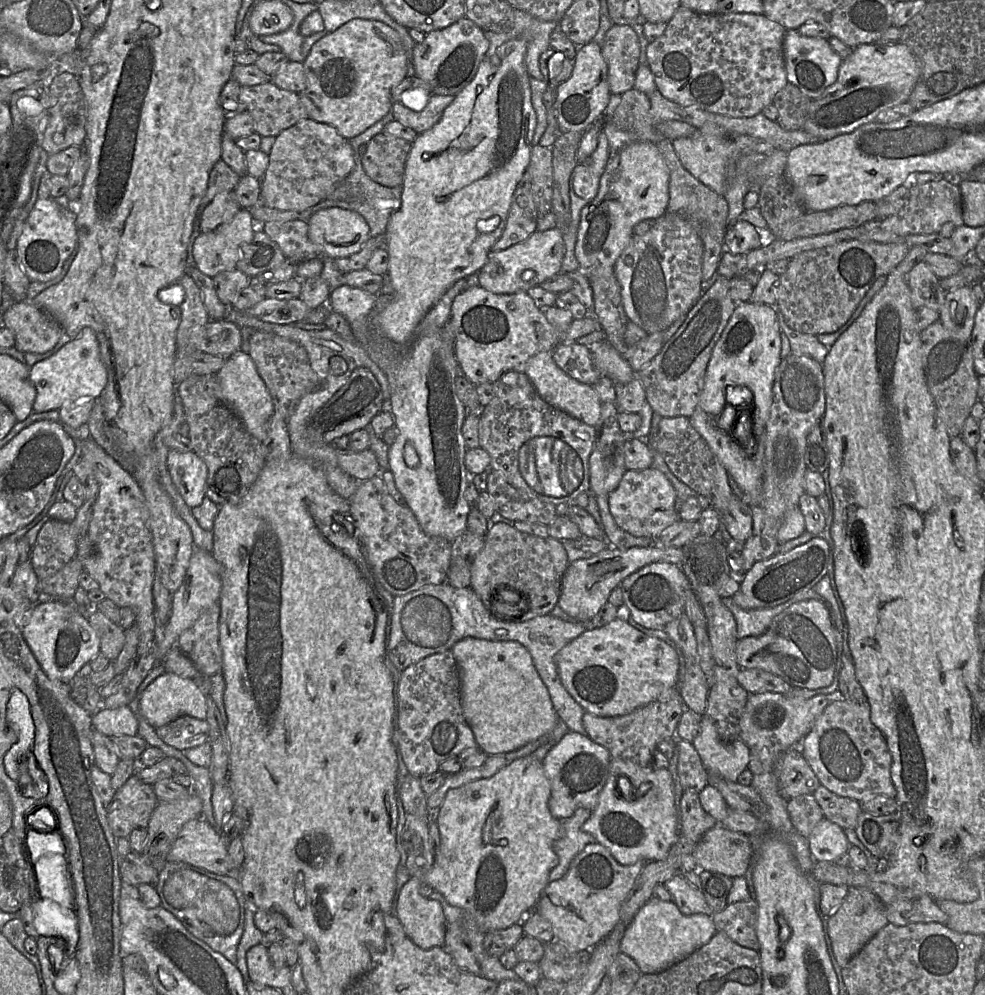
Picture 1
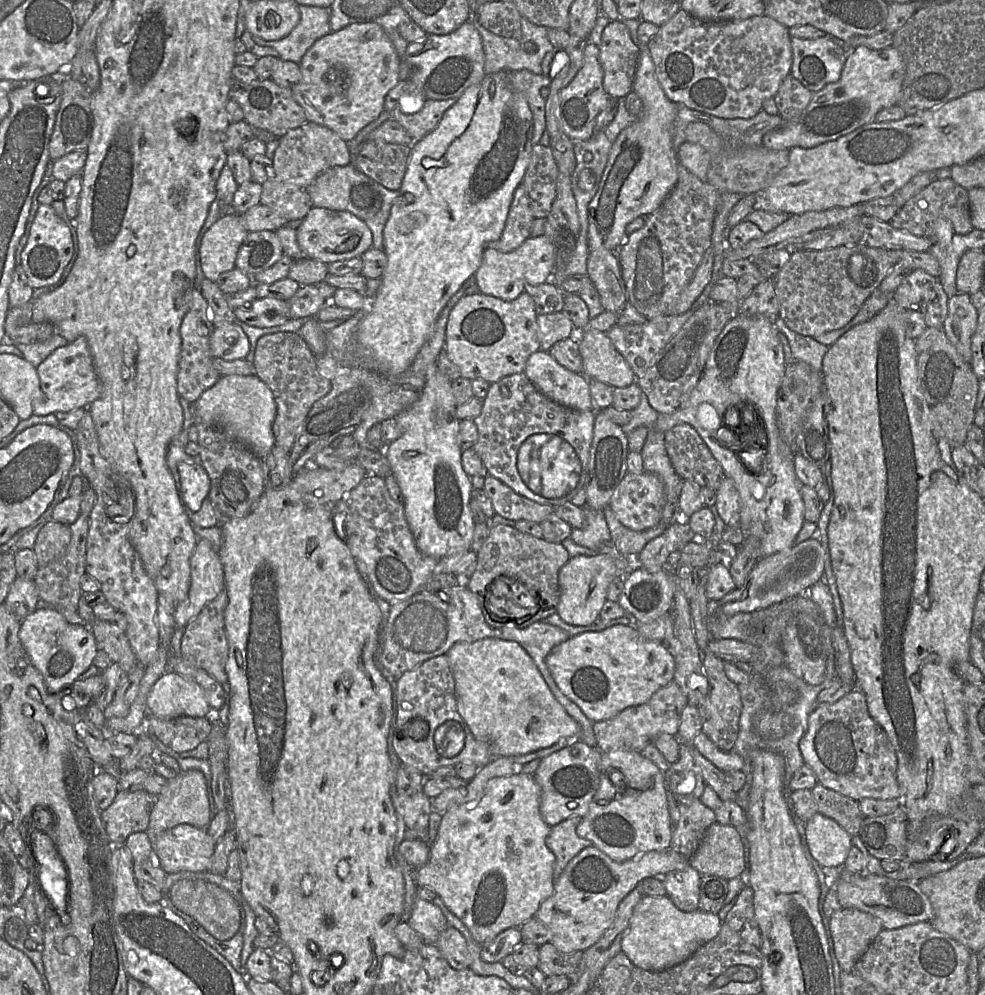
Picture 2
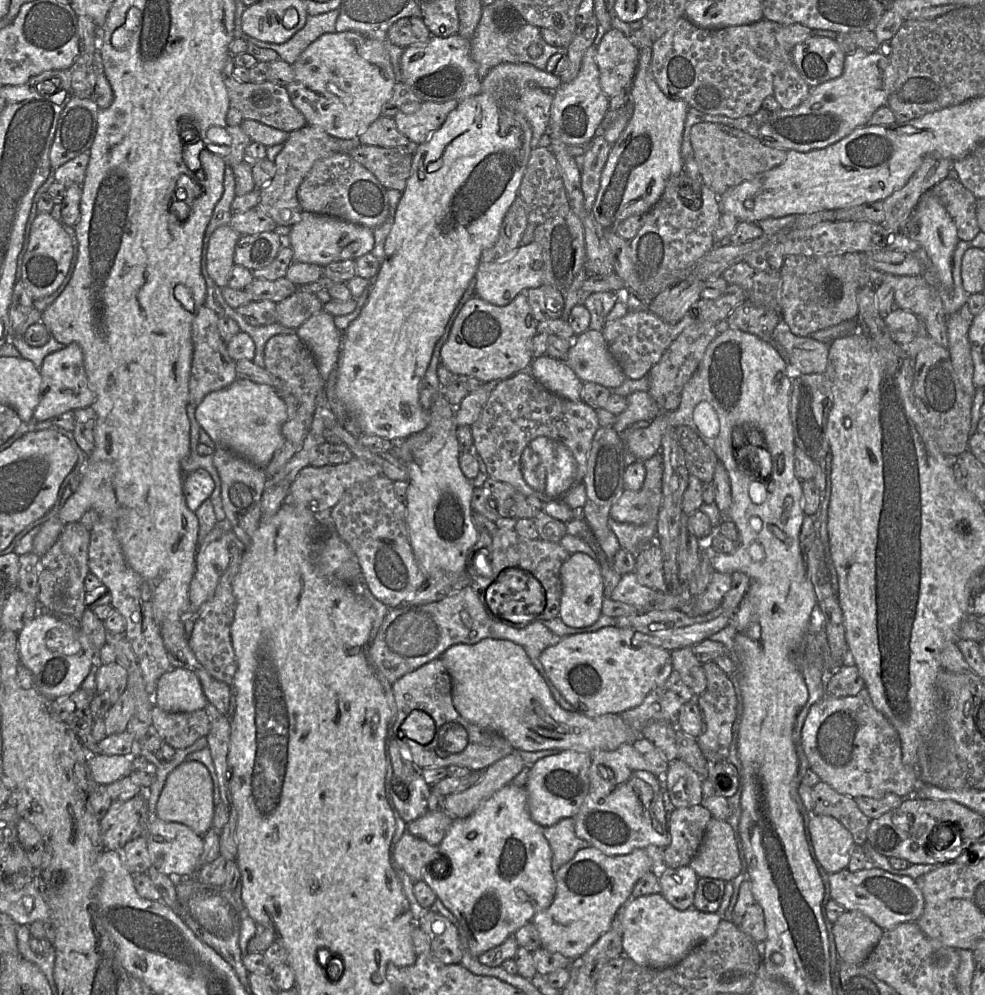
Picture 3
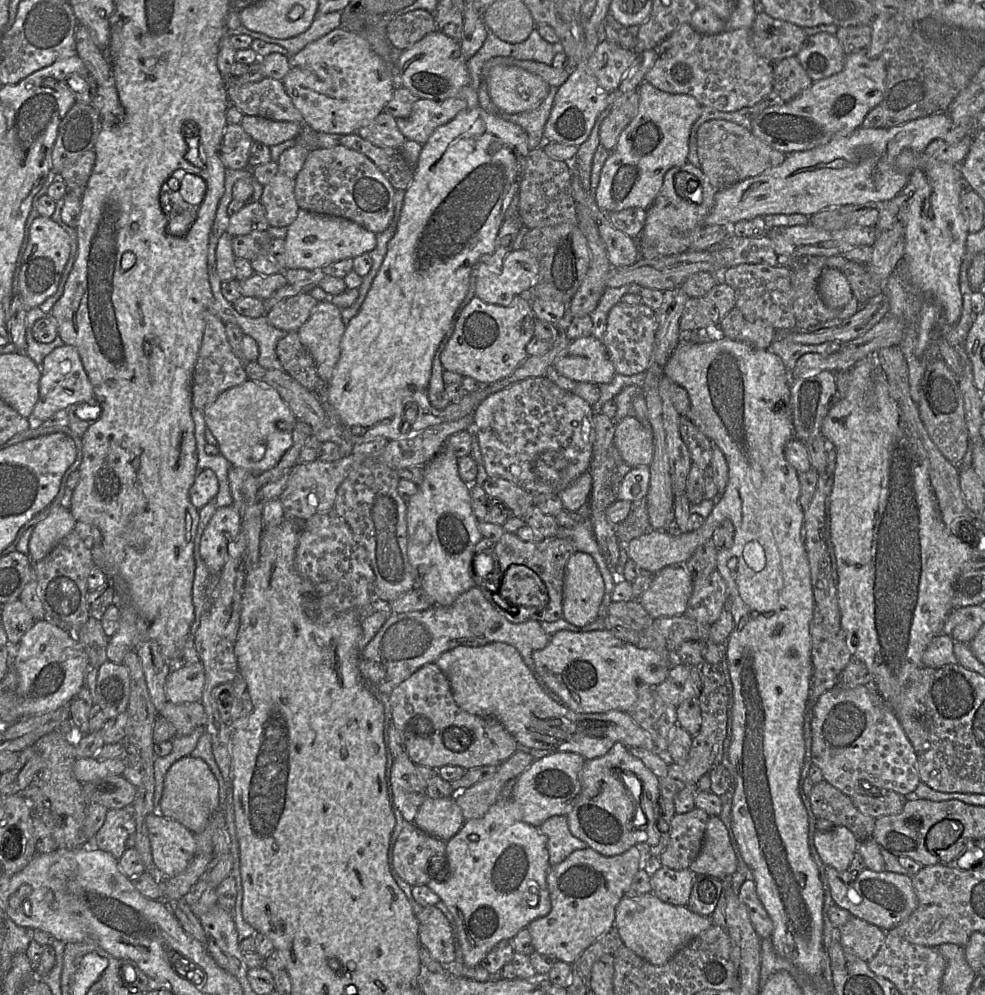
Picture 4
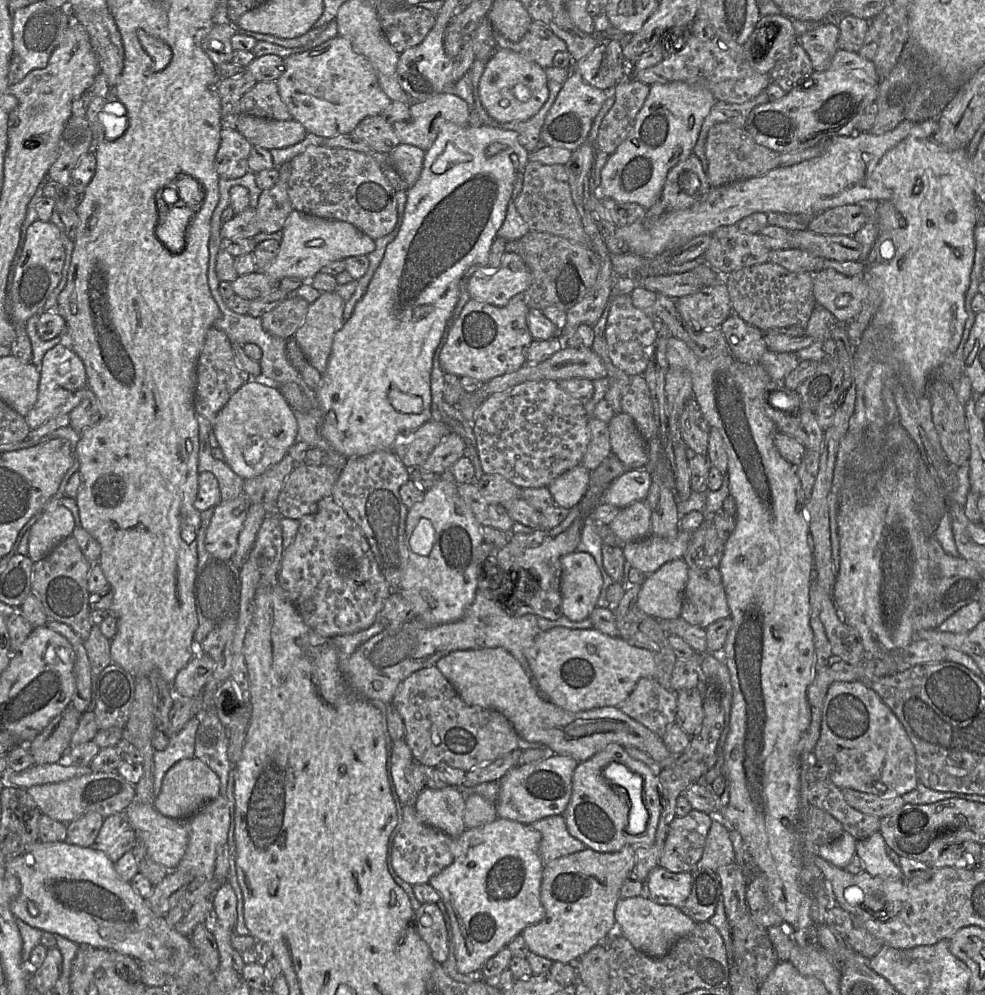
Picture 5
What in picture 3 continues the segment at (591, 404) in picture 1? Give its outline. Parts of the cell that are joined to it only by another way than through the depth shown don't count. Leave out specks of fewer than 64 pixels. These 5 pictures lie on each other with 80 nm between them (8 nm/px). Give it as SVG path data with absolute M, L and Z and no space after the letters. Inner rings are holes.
M544 354L532 360L528 371L540 384L556 395L571 401L581 400L584 382L565 361Z

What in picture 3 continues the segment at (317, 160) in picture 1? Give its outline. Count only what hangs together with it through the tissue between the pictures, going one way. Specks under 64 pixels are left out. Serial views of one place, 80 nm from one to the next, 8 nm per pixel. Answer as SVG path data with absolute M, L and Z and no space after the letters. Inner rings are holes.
M306 124L289 133L282 150L274 160L275 176L260 189L259 204L277 225L293 226L299 222L303 212L298 200L300 184L317 160L335 152L338 152L338 139L330 136L320 127Z

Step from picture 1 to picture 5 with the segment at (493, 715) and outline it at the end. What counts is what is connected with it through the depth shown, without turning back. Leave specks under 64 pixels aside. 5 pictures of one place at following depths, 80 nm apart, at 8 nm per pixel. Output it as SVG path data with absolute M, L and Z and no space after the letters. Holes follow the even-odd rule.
M502 647L453 651L440 658L435 665L465 703L499 711L511 722L522 739L542 744L554 753L569 756L578 763L590 759L611 743L644 751L663 768L675 760L675 756L667 749L662 738L627 716L618 707L604 707L571 713L554 705L539 692L531 677L514 656Z

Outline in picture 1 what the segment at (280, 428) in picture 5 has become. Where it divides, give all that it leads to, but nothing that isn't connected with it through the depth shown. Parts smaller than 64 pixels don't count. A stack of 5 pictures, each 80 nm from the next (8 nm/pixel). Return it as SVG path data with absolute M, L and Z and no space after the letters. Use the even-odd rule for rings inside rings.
M238 350L226 359L225 365L216 375L220 384L220 400L241 420L250 435L268 442L268 425L274 413L274 403L250 354Z

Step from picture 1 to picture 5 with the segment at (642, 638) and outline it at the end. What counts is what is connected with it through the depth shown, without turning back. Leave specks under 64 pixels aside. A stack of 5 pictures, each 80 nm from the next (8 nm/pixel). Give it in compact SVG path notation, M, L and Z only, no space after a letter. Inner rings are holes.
M555 627L541 631L525 651L532 682L551 703L571 713L619 707L642 678L655 678L653 654L593 629Z

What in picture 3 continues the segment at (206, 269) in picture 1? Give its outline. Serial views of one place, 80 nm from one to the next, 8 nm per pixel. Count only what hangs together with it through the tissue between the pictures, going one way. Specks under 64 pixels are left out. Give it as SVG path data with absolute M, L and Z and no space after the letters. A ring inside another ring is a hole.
M228 225L218 227L211 235L206 254L209 276L219 286L227 286L229 274L234 266L234 252L241 237Z

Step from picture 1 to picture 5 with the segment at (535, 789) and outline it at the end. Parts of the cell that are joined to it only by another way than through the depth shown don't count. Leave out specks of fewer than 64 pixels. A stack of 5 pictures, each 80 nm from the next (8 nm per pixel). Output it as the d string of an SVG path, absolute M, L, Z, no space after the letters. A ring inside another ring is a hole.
M499 817L481 827L466 828L464 832L454 841L453 862L448 867L444 868L440 873L430 878L428 883L440 894L441 900L443 901L450 917L456 964L460 973L470 974L481 970L489 958L497 954L504 947L507 947L509 943L517 935L521 934L526 927L534 925L544 918L545 909L542 905L540 897L542 873L545 866L539 853L541 839L541 834L530 825Z

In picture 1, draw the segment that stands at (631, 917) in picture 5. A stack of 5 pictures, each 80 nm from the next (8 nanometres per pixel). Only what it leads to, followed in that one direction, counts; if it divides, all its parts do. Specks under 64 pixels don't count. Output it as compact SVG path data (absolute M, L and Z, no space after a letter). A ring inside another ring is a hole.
M649 899L636 913L620 942L620 951L634 960L642 974L662 972L707 944L717 932L712 916L684 915L673 901Z

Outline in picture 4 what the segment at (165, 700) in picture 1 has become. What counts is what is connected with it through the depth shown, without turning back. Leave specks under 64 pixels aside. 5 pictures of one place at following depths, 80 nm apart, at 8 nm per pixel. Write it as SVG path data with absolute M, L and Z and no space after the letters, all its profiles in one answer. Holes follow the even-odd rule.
M201 662L175 665L164 686L167 701L174 704L201 701L205 679Z

